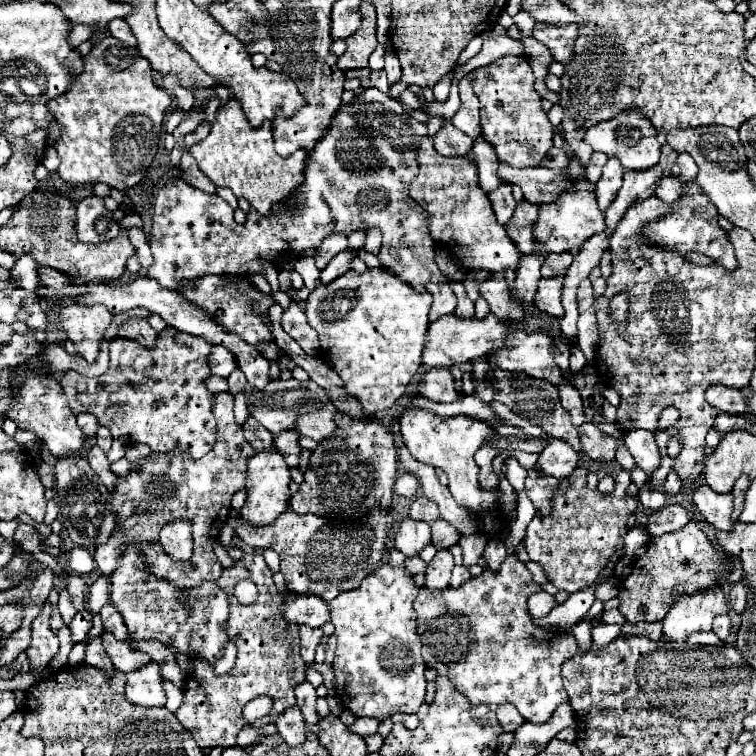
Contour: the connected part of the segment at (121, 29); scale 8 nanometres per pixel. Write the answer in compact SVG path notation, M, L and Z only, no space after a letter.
M117 19L117 21L109 21L109 31L111 31L111 35L115 37L115 39L119 39L119 41L125 41L127 45L131 45L131 47L135 47L137 45L137 41L135 41L135 37L133 37L133 31L129 29L129 25L127 25L127 21L125 19Z

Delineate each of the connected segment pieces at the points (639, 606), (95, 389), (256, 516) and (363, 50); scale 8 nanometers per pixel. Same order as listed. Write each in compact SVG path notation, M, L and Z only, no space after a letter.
M689 521L679 531L651 539L647 543L647 551L635 557L635 561L631 563L631 573L627 575L627 579L623 577L619 581L619 611L631 625L639 621L663 621L677 597L721 587L721 579L731 575L735 561L735 555L715 549L697 521Z
M167 327L157 333L153 349L141 349L139 341L129 341L125 337L115 337L109 341L111 363L107 373L101 377L85 377L77 371L67 371L61 379L63 393L69 399L71 411L93 413L101 425L109 427L113 439L129 443L145 443L151 451L173 451L181 449L193 459L207 455L215 443L215 417L213 401L215 393L207 391L205 381L213 375L209 369L209 353L215 345L209 345L203 337L191 337L173 327Z
M273 445L251 455L247 461L247 501L241 509L241 515L255 527L273 523L277 515L287 509L287 501L291 497L289 481L291 481L289 465L285 465L285 457L281 457L281 453L273 449Z
M361 5L363 25L353 37L347 39L347 51L339 57L339 69L367 67L369 55L377 49L377 11L373 5Z

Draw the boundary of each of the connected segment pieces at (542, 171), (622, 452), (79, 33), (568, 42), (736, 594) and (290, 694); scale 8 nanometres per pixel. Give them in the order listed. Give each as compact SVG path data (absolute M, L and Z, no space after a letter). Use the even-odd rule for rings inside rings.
M499 165L499 177L507 183L515 183L523 189L525 199L531 203L551 203L563 191L569 191L573 185L579 185L579 179L567 175L565 169L547 169L547 167L529 167L515 169L509 165Z
M623 445L621 449L617 449L617 453L615 453L615 459L617 459L617 463L619 463L621 467L625 467L625 469L629 469L629 471L635 467L635 461L633 461L631 453L625 449L625 445Z
M76 24L73 25L69 37L69 43L71 43L72 47L79 47L83 42L87 41L90 37L93 26L84 25L84 24Z
M567 23L567 25L537 25L533 27L533 37L541 41L553 55L555 61L567 65L573 59L573 45L577 39L579 25Z
M739 581L731 591L729 591L729 603L733 613L743 613L745 605L747 605L747 589L743 585L743 581Z
M247 553L243 559L235 561L233 567L223 569L217 585L229 595L231 613L227 619L227 635L237 645L237 661L235 667L217 677L213 667L203 661L195 661L195 673L187 675L187 685L183 689L185 699L179 711L175 713L179 723L193 735L201 749L207 747L235 747L237 733L247 725L241 709L245 703L259 695L267 695L273 699L273 709L267 721L275 721L277 713L295 707L295 687L305 681L305 661L299 655L299 627L285 621L283 613L279 611L279 591L273 583L273 573L265 565L263 557L257 553ZM241 579L251 579L257 583L259 597L255 605L241 605L235 595L233 587Z

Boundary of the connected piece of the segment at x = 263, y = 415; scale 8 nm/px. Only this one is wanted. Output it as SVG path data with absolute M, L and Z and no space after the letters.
M289 379L289 381L269 381L269 385L263 391L255 391L249 399L251 405L251 415L273 435L293 429L295 425L295 417L299 417L301 413L311 413L313 409L321 409L323 405L327 405L329 399L329 391L307 381L297 381L297 379Z

